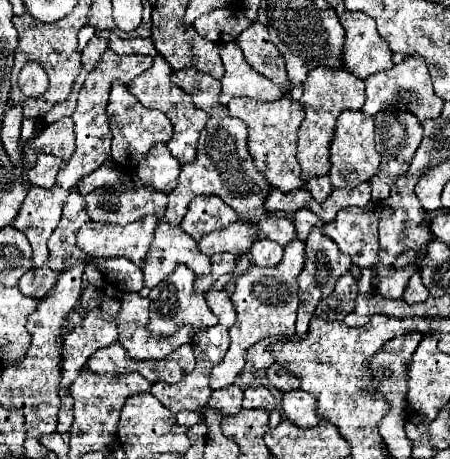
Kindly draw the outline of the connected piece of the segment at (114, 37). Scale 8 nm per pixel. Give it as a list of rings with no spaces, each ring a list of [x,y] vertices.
[[[108,30],[106,40],[110,42],[110,48],[116,54],[146,54],[146,56],[156,56],[156,48],[152,38],[120,38],[118,34]]]

